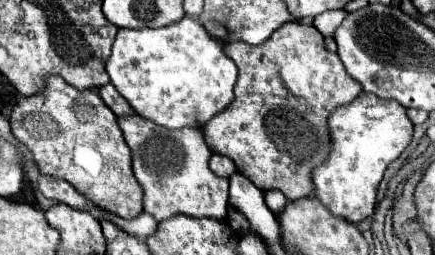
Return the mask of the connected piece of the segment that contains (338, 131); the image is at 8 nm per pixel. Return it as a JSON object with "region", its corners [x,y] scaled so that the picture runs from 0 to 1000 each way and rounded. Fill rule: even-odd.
{"region":[[[832,365],[809,404],[772,420],[759,443],[754,506],[754,624],[717,671],[717,710],[726,733],[722,773],[740,788],[763,843],[818,882],[860,835],[869,710],[878,710],[887,655],[943,569],[952,490],[938,467],[933,427],[920,420],[910,388],[869,388],[855,365]]]}

